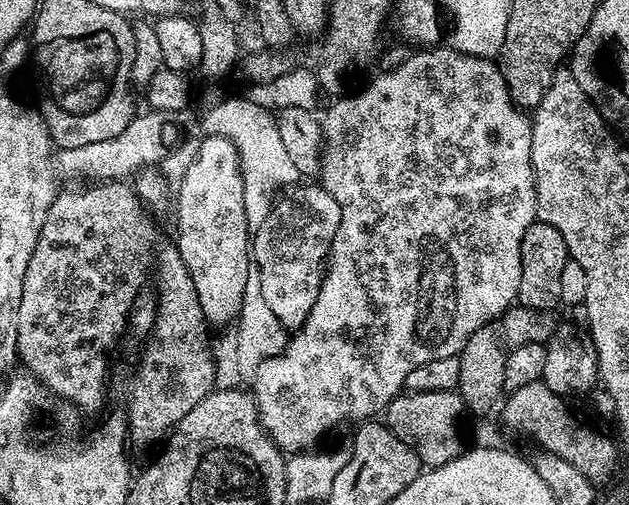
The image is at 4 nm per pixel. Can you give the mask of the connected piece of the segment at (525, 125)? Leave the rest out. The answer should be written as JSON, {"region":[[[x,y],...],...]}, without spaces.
{"region":[[[425,47],[413,51],[406,61],[399,62],[394,69],[385,69],[378,77],[371,78],[358,93],[349,91],[338,96],[334,100],[337,102],[325,114],[320,114],[323,148],[319,181],[339,203],[341,222],[335,231],[321,286],[311,303],[307,319],[290,336],[285,350],[277,357],[259,363],[251,375],[251,392],[257,403],[257,412],[261,415],[265,432],[282,454],[304,453],[320,446],[324,442],[321,440],[332,429],[339,428],[341,421],[360,423],[376,418],[402,392],[405,377],[411,375],[415,367],[423,367],[423,363],[431,363],[431,359],[458,356],[467,339],[479,331],[479,327],[500,318],[517,301],[523,231],[527,231],[527,227],[537,220],[537,196],[531,163],[533,122],[530,114],[513,102],[500,68],[490,58],[461,53],[452,47],[441,48]]]}

